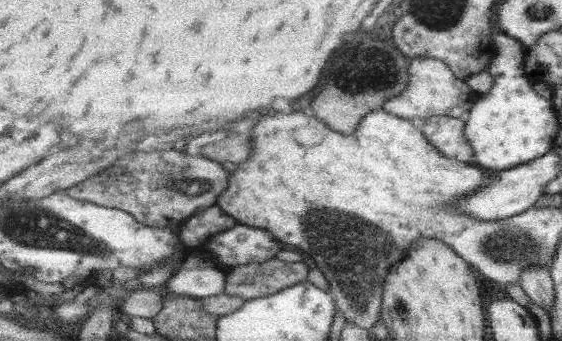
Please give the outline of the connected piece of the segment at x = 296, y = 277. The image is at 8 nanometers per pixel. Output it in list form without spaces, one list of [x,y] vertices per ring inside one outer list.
[[[275,258],[238,265],[228,270],[225,293],[246,301],[270,296],[308,279],[312,267],[308,260],[285,262]]]

